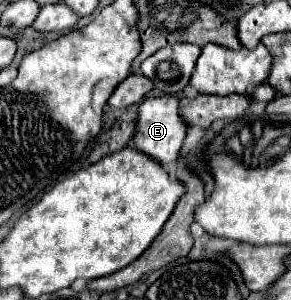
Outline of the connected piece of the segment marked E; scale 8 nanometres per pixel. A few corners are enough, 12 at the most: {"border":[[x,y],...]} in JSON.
{"border":[[177,96],[139,106],[137,150],[175,162],[187,134]]}

